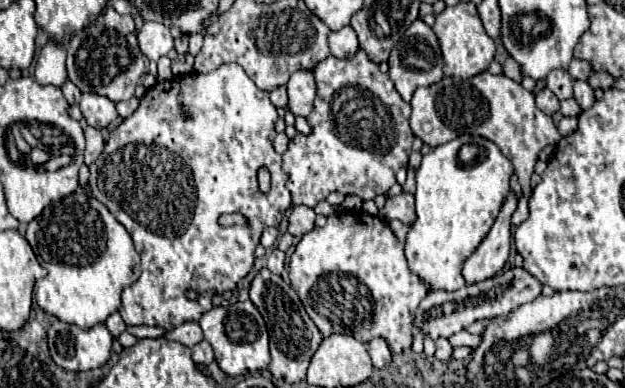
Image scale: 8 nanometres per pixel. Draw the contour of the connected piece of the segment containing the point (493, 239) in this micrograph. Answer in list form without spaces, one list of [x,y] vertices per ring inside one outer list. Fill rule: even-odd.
[[[511,192],[493,224],[485,240],[479,244],[479,248],[465,260],[463,264],[463,276],[465,284],[477,284],[481,280],[493,278],[499,274],[509,258],[509,246],[511,246],[511,214],[517,206],[517,196]]]

